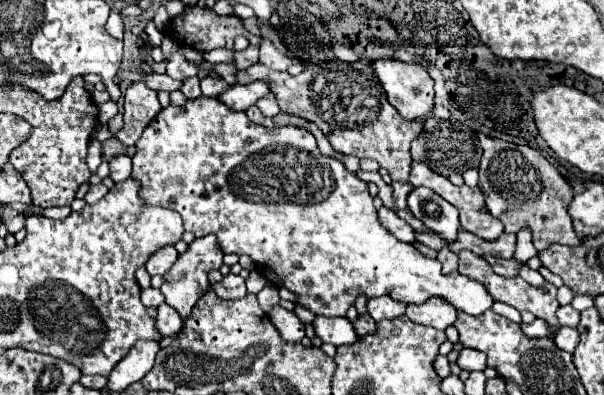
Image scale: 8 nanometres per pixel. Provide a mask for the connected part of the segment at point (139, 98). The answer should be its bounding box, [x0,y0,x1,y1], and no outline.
[113,81,161,145]

